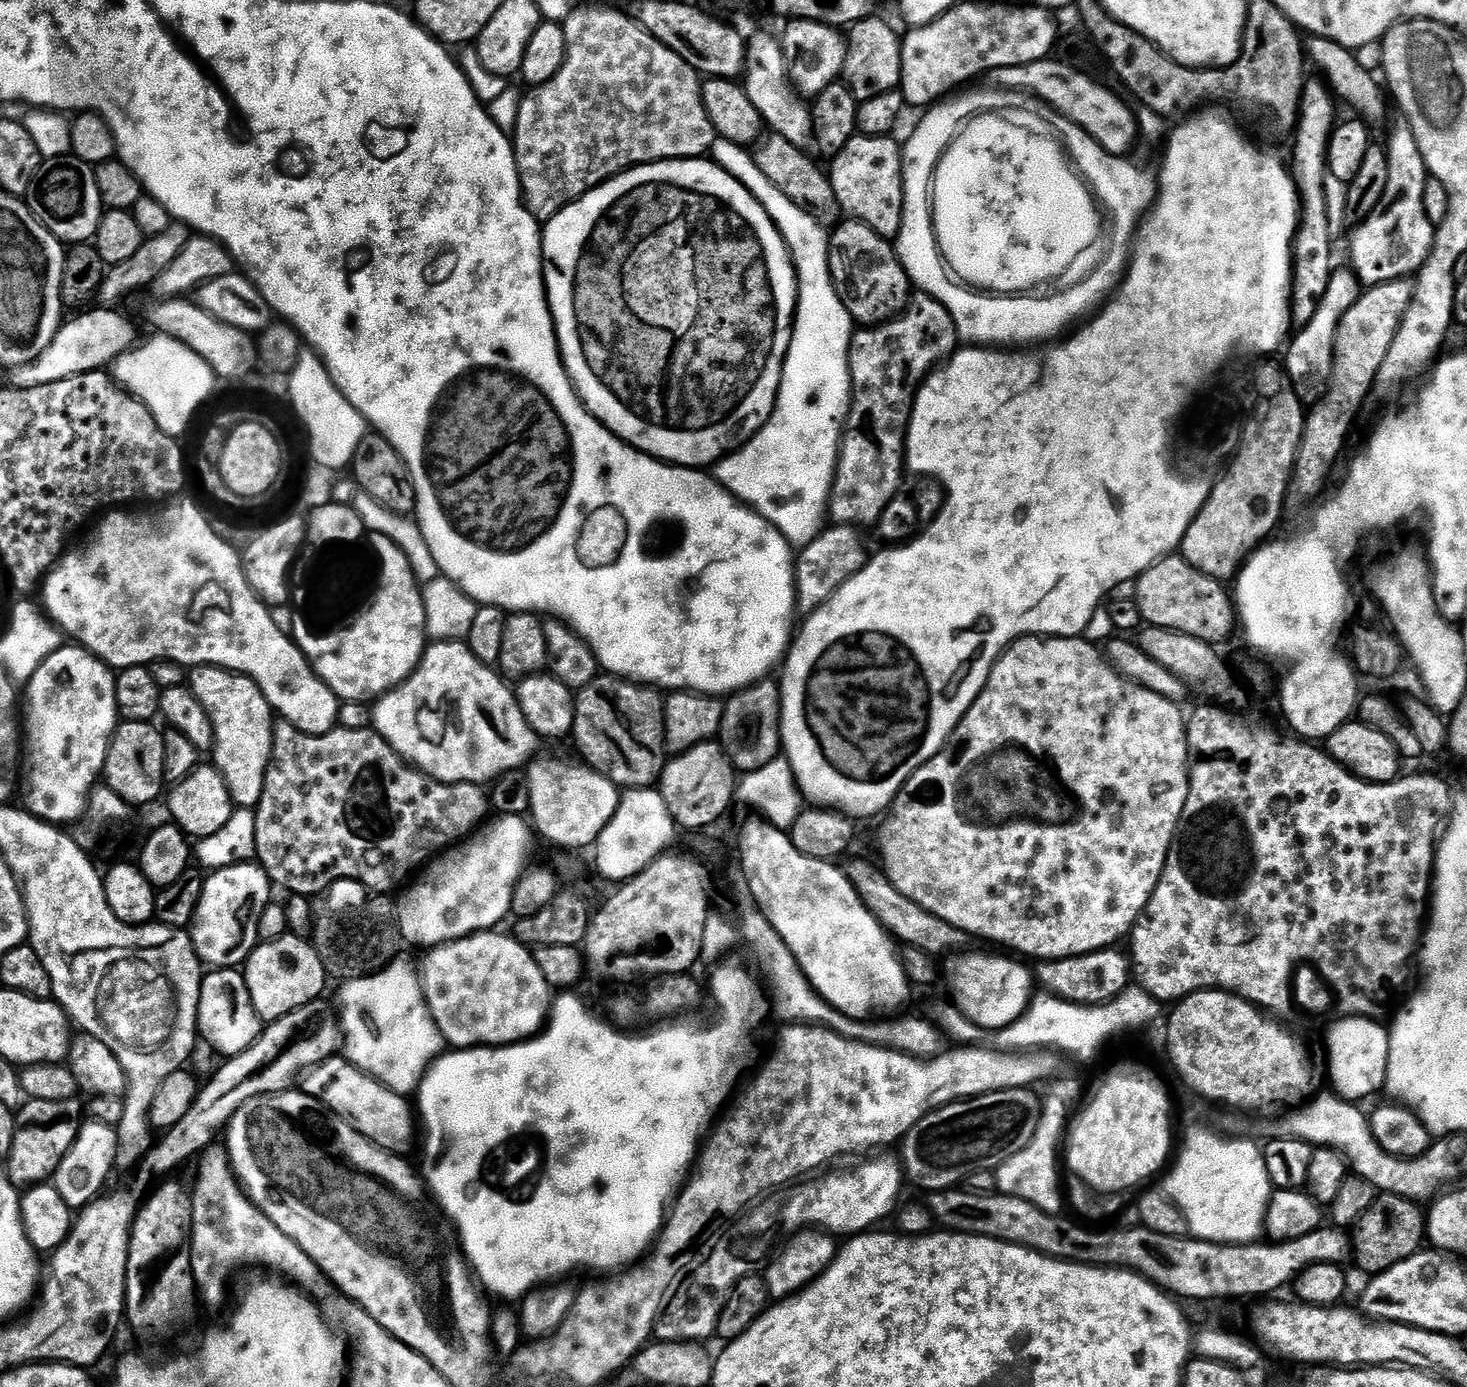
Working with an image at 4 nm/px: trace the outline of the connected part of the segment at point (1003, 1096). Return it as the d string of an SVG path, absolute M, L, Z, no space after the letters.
M1015 1088L1014 1090L991 1092L981 1096L971 1096L969 1100L958 1100L954 1104L946 1104L943 1108L937 1108L936 1111L928 1113L908 1131L908 1135L902 1141L902 1147L904 1147L902 1168L907 1179L909 1181L913 1180L920 1188L928 1188L929 1193L942 1192L944 1189L955 1189L957 1186L963 1185L968 1177L973 1176L976 1172L993 1171L999 1168L1002 1162L1006 1162L1006 1158L1014 1158L1014 1154L1018 1154L1018 1150L1026 1150L1026 1146L1030 1146L1030 1142L1034 1138L1034 1130L1038 1130L1038 1122L1042 1111L1042 1103L1040 1104L1039 1098L1034 1093L1035 1091L1032 1088Z

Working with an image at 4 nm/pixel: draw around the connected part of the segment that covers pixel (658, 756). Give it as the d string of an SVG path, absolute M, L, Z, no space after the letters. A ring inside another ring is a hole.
M601 674L590 686L575 693L576 717L571 739L581 752L583 763L600 772L621 790L629 788L650 788L659 781L666 763L664 742L664 700L661 693L651 686L641 686L630 680L621 680L611 674Z

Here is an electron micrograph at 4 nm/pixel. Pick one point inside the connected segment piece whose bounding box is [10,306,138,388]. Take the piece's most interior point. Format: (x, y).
(90, 341)

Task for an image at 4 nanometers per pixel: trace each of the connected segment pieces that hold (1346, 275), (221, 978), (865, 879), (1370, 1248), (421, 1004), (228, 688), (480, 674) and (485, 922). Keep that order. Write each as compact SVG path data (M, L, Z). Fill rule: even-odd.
M1337 267L1330 278L1330 286L1326 286L1326 294L1322 294L1322 302L1318 302L1318 310L1314 310L1314 318L1310 318L1308 324L1299 329L1296 341L1292 345L1287 345L1286 351L1282 356L1282 363L1287 372L1294 390L1298 394L1301 404L1311 406L1316 404L1324 391L1328 389L1328 381L1332 379L1332 362L1334 360L1334 338L1338 330L1338 322L1358 302L1362 285L1360 277L1351 267Z
M218 968L209 971L200 982L200 997L198 998L198 1018L196 1019L198 1036L216 1052L221 1052L221 1057L231 1058L242 1054L254 1041L260 1037L262 1021L254 1010L254 1002L250 1002L250 990L244 981L243 971L235 968Z
M852 860L848 866L846 865L846 873L848 881L868 907L870 914L874 914L874 918L878 918L878 922L888 931L888 935L899 941L901 945L927 952L933 958L938 958L942 952L948 954L965 947L965 932L950 926L950 922L942 922L942 918L922 910L918 902L910 902L910 898L906 898L906 894L901 894L895 888L894 882L890 882L890 878L879 863L871 864L868 860Z
M1380 1194L1370 1210L1366 1210L1366 1214L1362 1214L1362 1218L1351 1229L1350 1235L1352 1256L1357 1266L1367 1274L1385 1272L1390 1270L1390 1266L1421 1251L1423 1244L1420 1243L1426 1240L1426 1212L1415 1200Z
M397 958L373 976L349 980L340 992L340 1004L344 1007L342 1016L342 1052L356 1068L369 1076L381 1080L390 1090L401 1094L412 1094L419 1089L420 1081L433 1060L445 1051L446 1041L440 1035L438 1026L428 1009L424 987L420 985L417 965L405 958Z
M202 664L191 669L186 680L194 698L206 706L206 714L214 722L216 745L210 753L211 763L222 774L237 809L255 809L262 798L266 770L272 757L272 739L276 733L274 713L262 690L248 676Z
M459 640L432 642L424 649L420 667L404 683L392 689L393 750L417 772L425 772L443 784L478 784L488 786L499 776L523 769L537 755L541 741L526 722L515 691L495 667L478 662L467 643Z
M497 815L492 819L467 842L435 857L415 877L416 885L395 901L400 939L405 945L417 944L431 950L475 932L495 929L499 925L496 923L511 913L512 891L529 867L534 832L522 816Z

